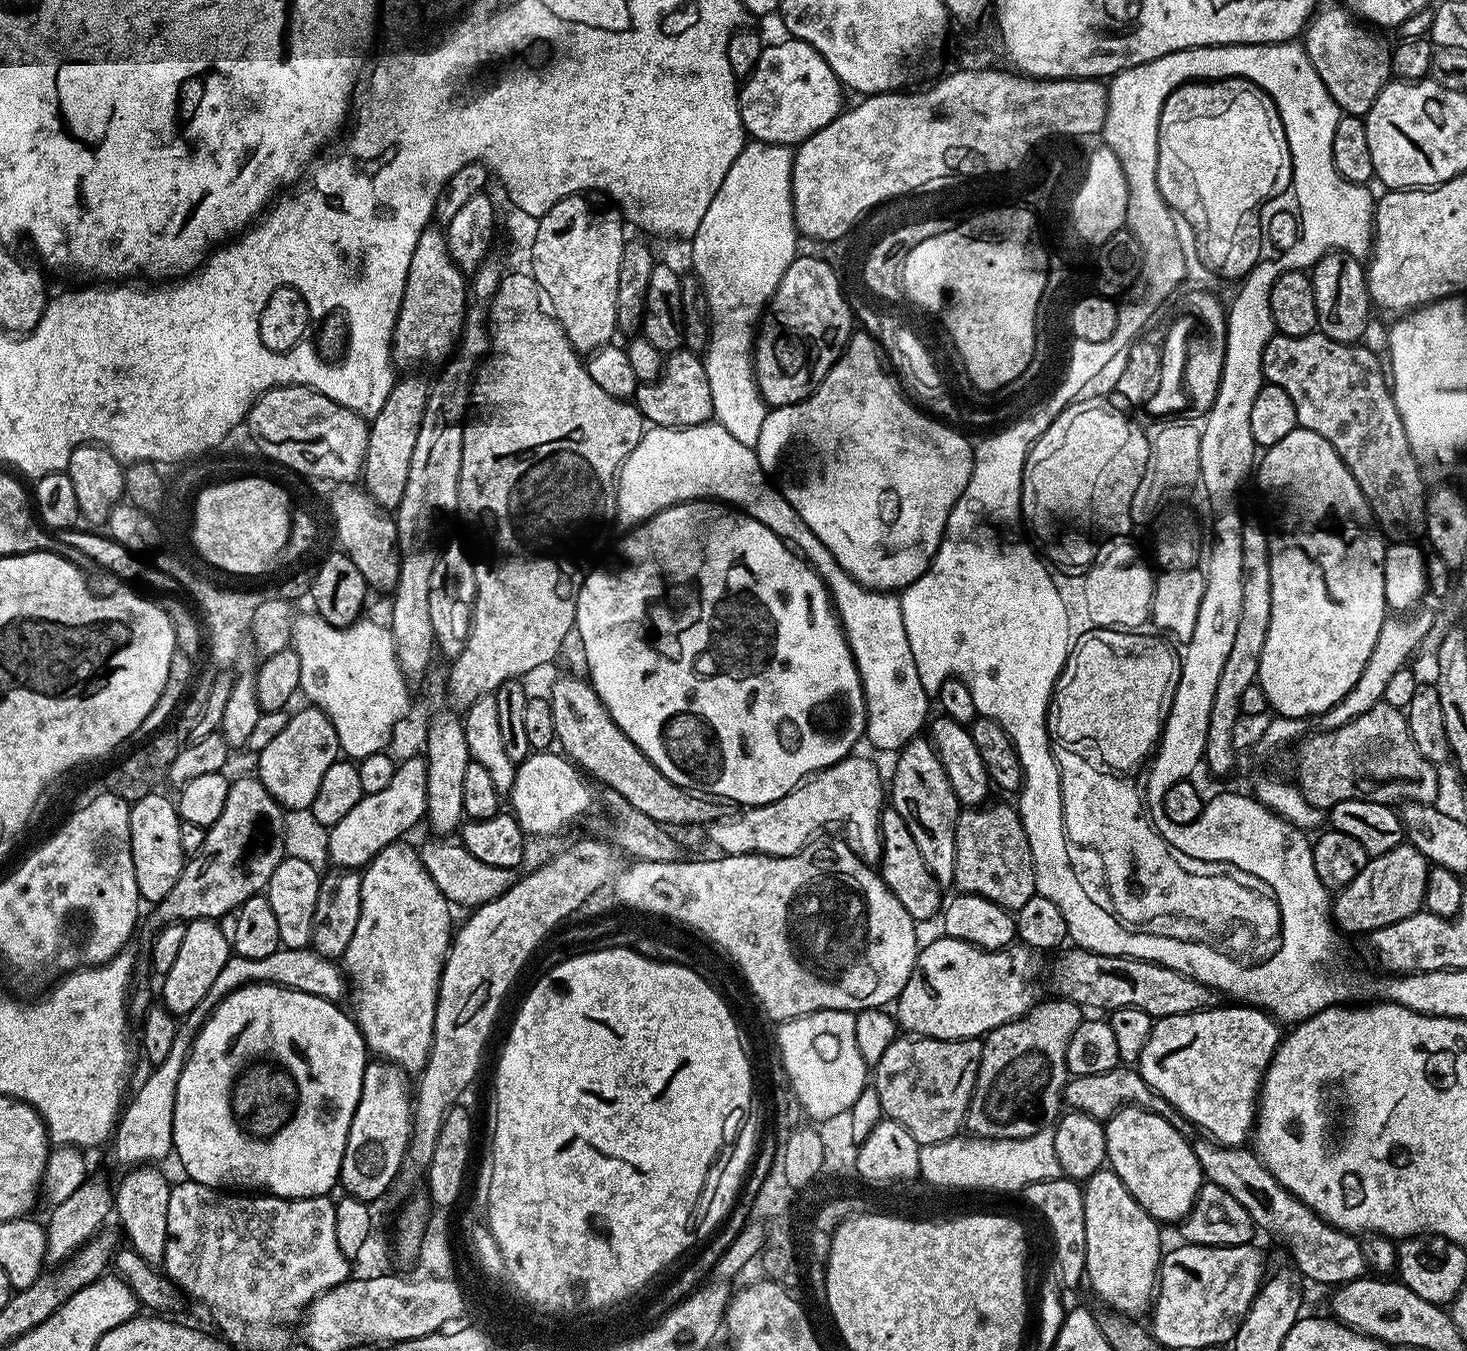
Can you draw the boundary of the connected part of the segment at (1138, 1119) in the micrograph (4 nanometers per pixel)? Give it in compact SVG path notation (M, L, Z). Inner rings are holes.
M1135 1106L1121 1108L1110 1117L1104 1133L1111 1171L1118 1174L1126 1190L1155 1220L1180 1222L1191 1216L1206 1181L1189 1137L1174 1130L1166 1118Z

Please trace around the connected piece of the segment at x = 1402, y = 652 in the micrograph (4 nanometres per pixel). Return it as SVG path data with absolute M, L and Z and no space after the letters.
M1427 610L1427 612L1416 612L1413 616L1410 615L1396 618L1400 620L1385 619L1382 630L1378 634L1378 642L1374 642L1374 650L1370 654L1370 658L1366 662L1358 682L1333 708L1323 713L1322 720L1325 720L1325 725L1328 728L1338 728L1341 724L1352 720L1358 714L1370 710L1370 706L1383 701L1386 682L1390 682L1391 675L1395 674L1400 668L1405 667L1409 663L1409 657L1416 656L1416 647L1422 638L1425 637L1426 630L1430 628L1433 613Z

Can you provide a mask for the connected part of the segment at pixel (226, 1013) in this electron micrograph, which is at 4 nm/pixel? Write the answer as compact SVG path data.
M259 982L246 984L220 1001L200 1028L189 1050L174 1098L172 1147L175 1158L177 1156L184 1167L183 1175L187 1179L221 1190L263 1190L273 1196L287 1196L290 1200L328 1196L331 1188L337 1187L342 1154L346 1150L346 1138L350 1134L350 1122L362 1094L364 1070L370 1060L370 1053L364 1046L364 1036L357 1028L355 1019L347 1011L344 1013L340 1006L339 1003L323 1000L314 994Z

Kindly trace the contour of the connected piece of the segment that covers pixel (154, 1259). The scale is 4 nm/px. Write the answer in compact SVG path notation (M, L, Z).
M136 1166L127 1174L124 1181L114 1192L114 1214L120 1218L120 1224L128 1235L127 1243L133 1252L153 1266L163 1265L164 1247L168 1237L166 1210L170 1210L170 1190L172 1184L156 1166Z

